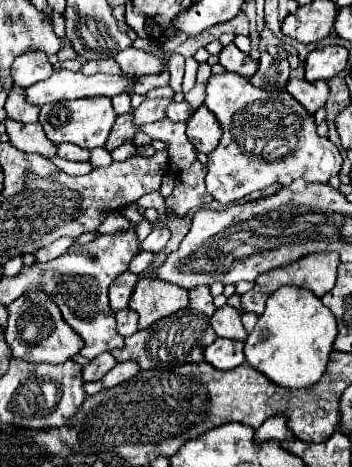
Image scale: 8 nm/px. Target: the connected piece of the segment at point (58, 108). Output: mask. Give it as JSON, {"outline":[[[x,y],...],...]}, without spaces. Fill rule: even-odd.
{"outline":[[[105,96],[47,104],[47,106],[41,108],[41,114],[39,114],[39,122],[41,122],[41,126],[43,126],[49,140],[53,140],[55,144],[71,142],[71,144],[77,144],[77,146],[81,146],[85,150],[105,146],[115,118],[117,118],[117,114],[113,110],[111,98],[105,98]]]}

